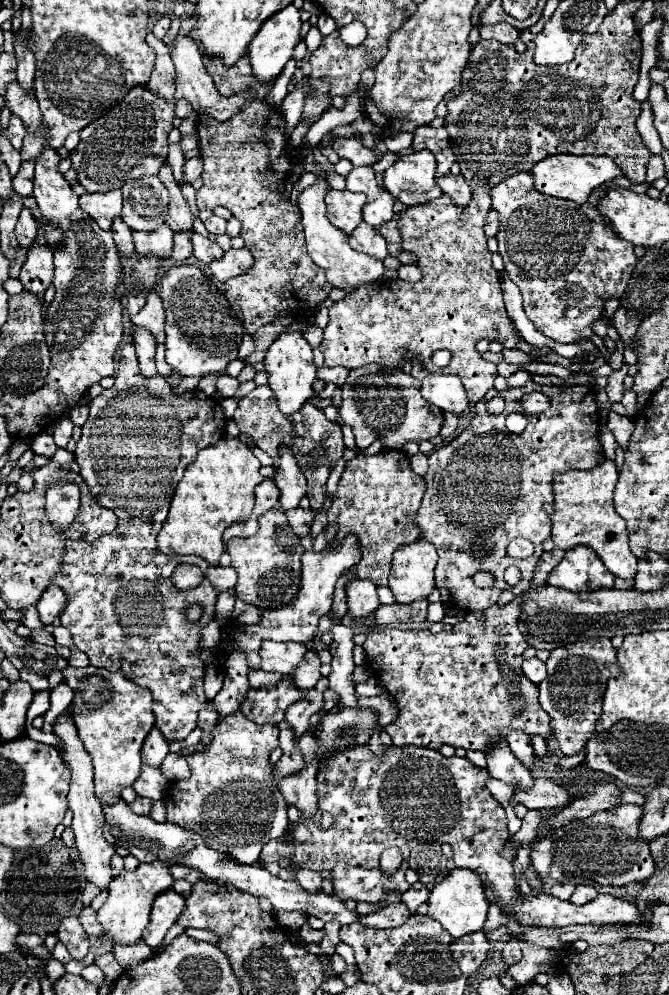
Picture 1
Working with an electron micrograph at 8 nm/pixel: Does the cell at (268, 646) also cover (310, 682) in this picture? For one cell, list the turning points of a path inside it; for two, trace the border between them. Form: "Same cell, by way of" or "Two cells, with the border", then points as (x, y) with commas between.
Two cells, with the border (289, 677), (291, 676), (291, 673), (294, 672), (294, 670), (298, 667), (298, 664), (302, 663), (303, 657), (309, 650)

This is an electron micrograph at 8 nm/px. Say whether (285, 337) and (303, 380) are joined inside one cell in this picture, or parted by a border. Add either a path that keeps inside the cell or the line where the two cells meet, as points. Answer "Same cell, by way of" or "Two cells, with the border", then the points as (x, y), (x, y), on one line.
Same cell, by way of (302, 366)

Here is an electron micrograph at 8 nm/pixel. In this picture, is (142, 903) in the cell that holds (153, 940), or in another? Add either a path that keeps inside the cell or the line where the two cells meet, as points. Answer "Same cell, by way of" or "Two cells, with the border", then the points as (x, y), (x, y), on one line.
Two cells, with the border (141, 939), (142, 934), (145, 932), (146, 926), (149, 924), (154, 900), (157, 899), (159, 895), (162, 895), (162, 892), (167, 892), (172, 889)

